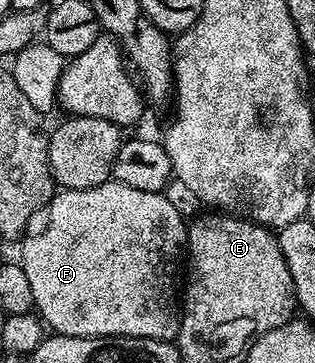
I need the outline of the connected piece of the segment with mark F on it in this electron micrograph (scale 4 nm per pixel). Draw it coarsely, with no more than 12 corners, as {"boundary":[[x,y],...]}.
{"boundary":[[60,189],[24,237],[38,317],[178,335],[188,223],[166,193]]}

